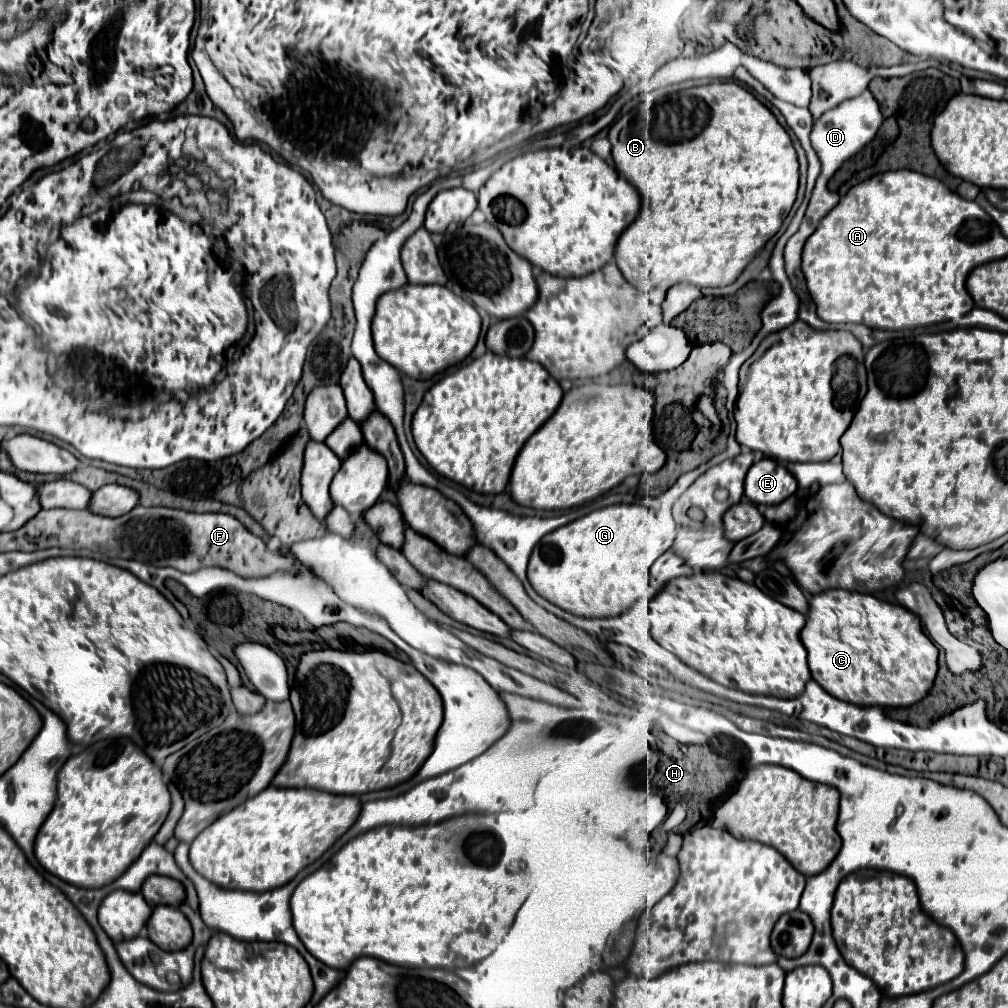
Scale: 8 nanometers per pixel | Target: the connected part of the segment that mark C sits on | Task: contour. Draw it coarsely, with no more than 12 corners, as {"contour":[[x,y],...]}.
{"contour":[[809,596],[811,678],[859,706],[911,706],[937,646],[907,608]]}

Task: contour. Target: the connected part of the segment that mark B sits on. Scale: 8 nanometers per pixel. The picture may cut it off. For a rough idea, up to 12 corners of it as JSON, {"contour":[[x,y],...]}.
{"contour":[[735,82],[609,128],[649,208],[615,262],[661,304],[727,286],[781,228],[799,162]]}

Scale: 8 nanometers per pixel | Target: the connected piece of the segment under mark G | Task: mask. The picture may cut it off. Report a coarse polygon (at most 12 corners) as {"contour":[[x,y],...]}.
{"contour":[[641,504],[543,536],[531,586],[585,618],[629,610],[663,550]]}

